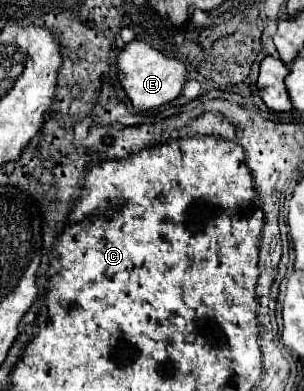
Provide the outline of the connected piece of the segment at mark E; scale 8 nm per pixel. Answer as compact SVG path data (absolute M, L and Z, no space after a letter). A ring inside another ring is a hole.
M143 40L129 42L123 48L123 52L119 54L117 64L119 64L119 70L123 72L121 84L127 92L127 96L131 98L133 106L139 110L157 108L157 106L163 106L163 104L175 100L187 82L187 66L181 60L167 58L163 52L155 50L153 46L149 46Z

